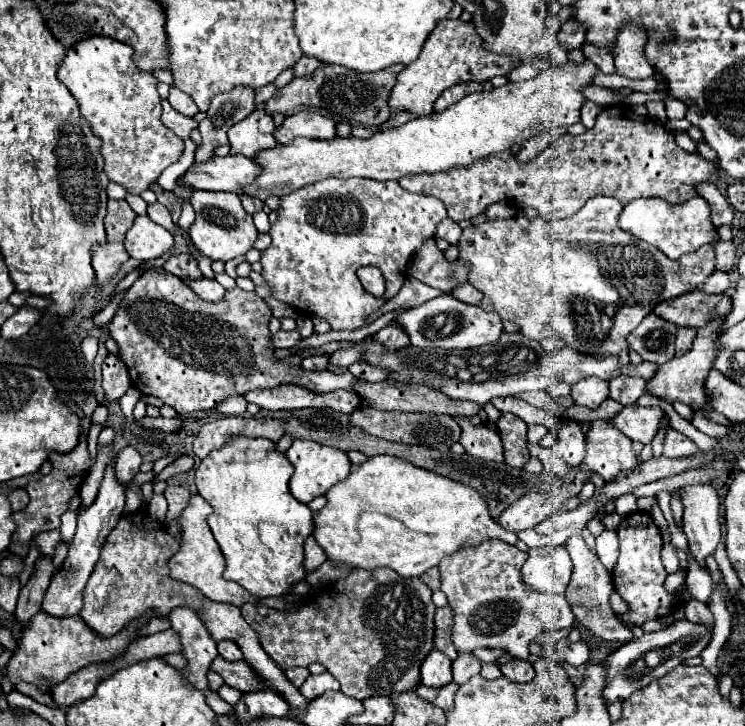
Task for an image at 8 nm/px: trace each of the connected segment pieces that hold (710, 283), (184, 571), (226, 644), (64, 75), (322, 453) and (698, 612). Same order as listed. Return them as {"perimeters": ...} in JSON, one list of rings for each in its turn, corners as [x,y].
{"perimeters":[[[[713,272],[707,282],[703,282],[703,286],[699,286],[699,290],[707,292],[707,294],[723,294],[729,290],[729,274],[727,272]]],[[[195,494],[189,500],[187,508],[183,510],[183,514],[179,516],[179,522],[181,522],[181,528],[183,528],[183,534],[181,534],[183,536],[183,544],[181,544],[179,552],[169,560],[171,578],[195,586],[197,590],[201,590],[201,594],[205,598],[209,598],[213,602],[227,602],[227,604],[233,604],[233,606],[243,606],[247,602],[259,604],[259,596],[255,596],[255,594],[247,592],[243,586],[223,578],[225,558],[223,558],[223,554],[219,550],[219,544],[215,542],[213,532],[209,530],[209,524],[205,520],[209,514],[211,514],[211,506],[199,494]]],[[[231,640],[219,642],[219,644],[217,644],[217,650],[219,650],[219,654],[221,654],[225,660],[243,660],[243,654],[241,654],[239,646],[237,646],[235,642],[231,642]]],[[[107,36],[85,38],[67,50],[57,78],[77,98],[81,114],[103,140],[105,174],[111,182],[125,186],[127,192],[141,194],[147,190],[183,154],[183,140],[161,122],[161,98],[155,90],[157,78],[135,66],[131,46]]],[[[295,440],[293,446],[285,454],[291,460],[291,464],[295,466],[295,474],[293,474],[291,482],[289,482],[291,494],[303,504],[309,504],[317,496],[323,496],[331,486],[345,480],[349,476],[349,472],[351,472],[351,462],[349,462],[345,452],[341,452],[341,450],[333,448],[333,446],[315,444],[313,440]]],[[[691,598],[689,602],[685,602],[685,618],[689,618],[691,622],[707,622],[713,624],[713,614],[707,608],[707,604],[699,602],[697,598]]]]}

